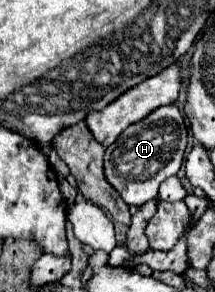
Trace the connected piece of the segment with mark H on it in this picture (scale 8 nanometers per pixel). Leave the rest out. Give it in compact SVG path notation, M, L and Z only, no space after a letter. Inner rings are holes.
M174 103L158 107L146 119L130 125L110 147L106 147L106 179L128 205L144 205L158 195L158 187L164 179L178 175L186 145L188 129L184 123L184 113Z

